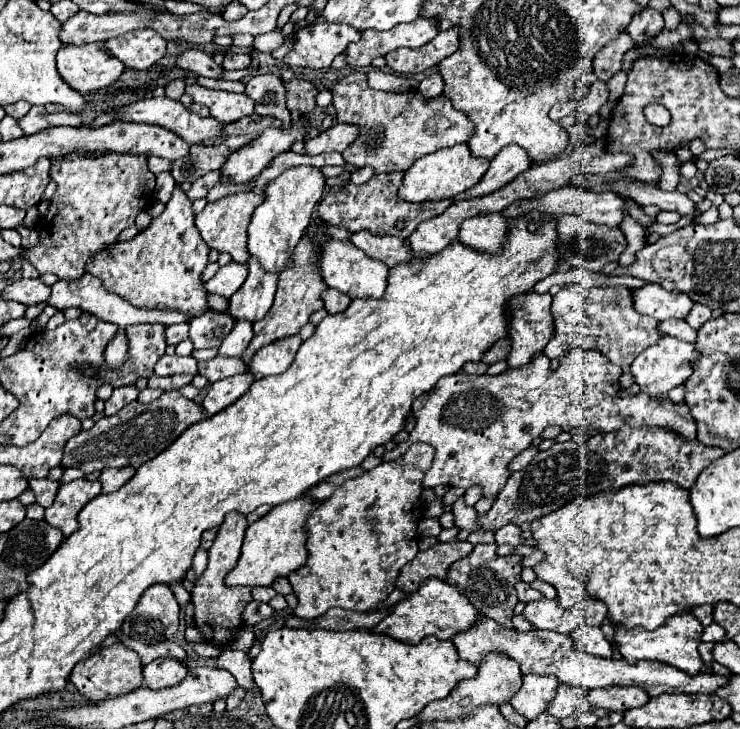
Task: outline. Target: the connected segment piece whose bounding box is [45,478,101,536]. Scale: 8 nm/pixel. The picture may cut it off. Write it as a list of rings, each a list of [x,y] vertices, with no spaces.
[[[85,478],[81,480],[73,480],[69,484],[61,484],[55,496],[53,506],[49,506],[45,510],[45,520],[59,528],[63,532],[63,536],[69,536],[71,532],[75,532],[79,528],[77,524],[77,514],[79,510],[97,494],[101,494],[101,484],[89,482]]]

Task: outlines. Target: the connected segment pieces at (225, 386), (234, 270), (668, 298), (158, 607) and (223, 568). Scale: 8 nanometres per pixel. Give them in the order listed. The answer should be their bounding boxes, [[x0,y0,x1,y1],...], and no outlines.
[[203,372,253,416],[207,262,247,298],[633,284,693,322],[121,584,179,644],[191,512,253,648]]

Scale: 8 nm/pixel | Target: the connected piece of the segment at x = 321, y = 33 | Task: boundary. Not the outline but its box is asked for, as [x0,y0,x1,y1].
[283,24,359,70]

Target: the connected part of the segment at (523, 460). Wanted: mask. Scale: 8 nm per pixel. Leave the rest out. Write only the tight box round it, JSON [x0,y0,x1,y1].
[509,446,539,472]

